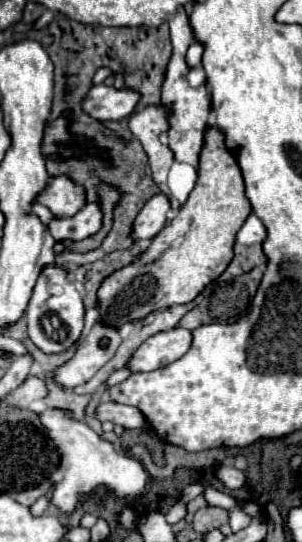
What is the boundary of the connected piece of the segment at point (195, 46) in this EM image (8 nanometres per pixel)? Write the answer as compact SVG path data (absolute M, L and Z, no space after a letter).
M194 41L190 47L188 47L188 59L186 63L190 67L198 67L202 63L202 53L204 53L204 45L200 41Z

